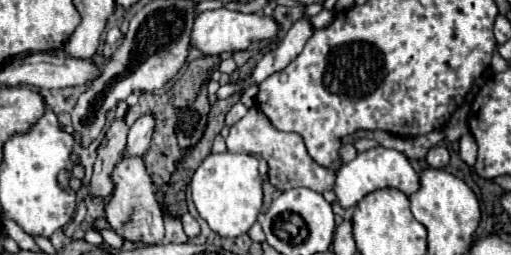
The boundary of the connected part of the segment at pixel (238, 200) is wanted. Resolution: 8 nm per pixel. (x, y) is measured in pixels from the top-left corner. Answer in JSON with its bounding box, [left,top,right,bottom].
[191,154,263,238]

